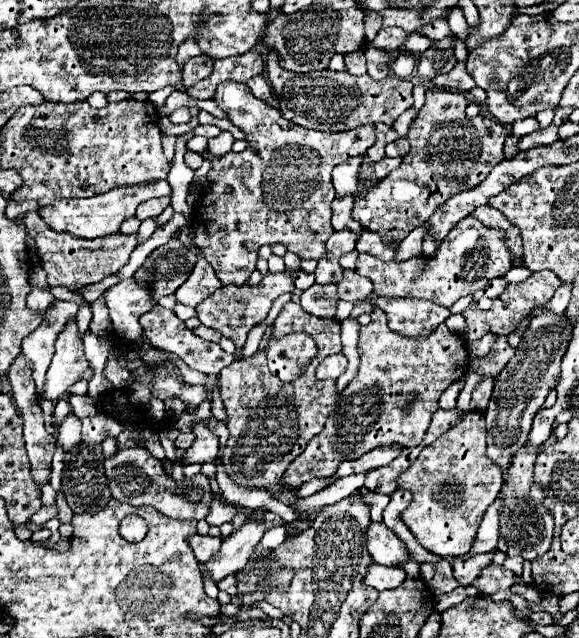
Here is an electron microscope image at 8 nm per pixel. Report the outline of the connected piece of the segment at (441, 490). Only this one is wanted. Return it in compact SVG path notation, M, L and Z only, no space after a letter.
M468 412L462 416L460 422L450 426L438 440L424 446L416 462L398 478L398 488L412 492L410 506L402 512L402 522L410 528L414 538L432 554L438 556L462 556L470 550L476 530L482 522L486 508L498 498L504 480L500 478L502 472L492 460L486 456L486 426L484 416L480 412Z

